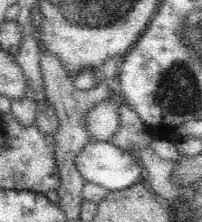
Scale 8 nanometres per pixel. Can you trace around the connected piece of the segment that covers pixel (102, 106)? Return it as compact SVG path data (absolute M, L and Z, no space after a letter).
M111 96L95 103L96 106L91 108L84 117L84 128L89 133L89 140L96 138L101 142L107 142L119 129L119 107L117 101Z

